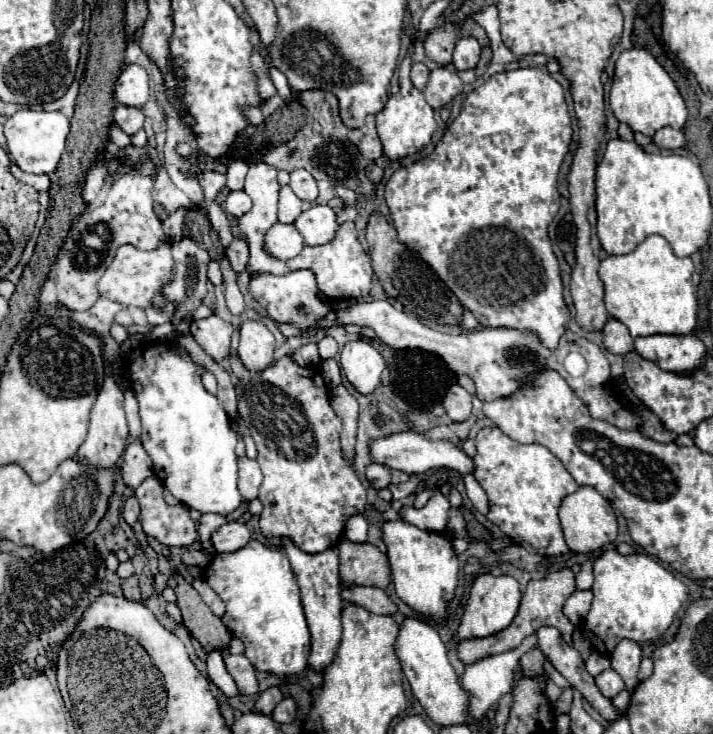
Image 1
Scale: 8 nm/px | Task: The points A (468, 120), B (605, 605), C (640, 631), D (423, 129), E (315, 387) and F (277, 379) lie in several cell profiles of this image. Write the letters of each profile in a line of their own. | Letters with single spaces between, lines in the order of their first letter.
A
B C
D
E F

